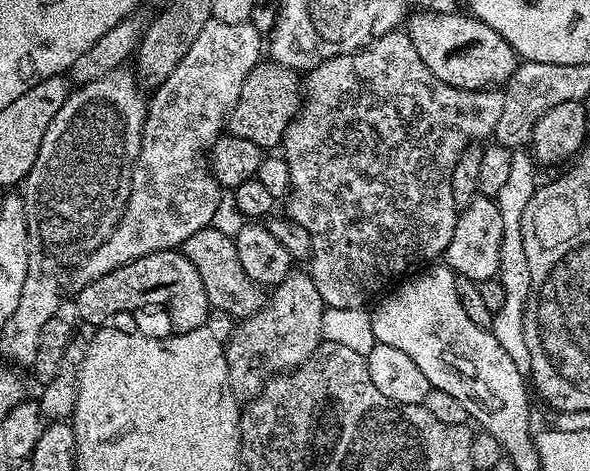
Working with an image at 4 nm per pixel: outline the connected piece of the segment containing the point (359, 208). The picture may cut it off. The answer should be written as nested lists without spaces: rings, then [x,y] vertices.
[[[395,29],[382,35],[379,39],[375,39],[374,42],[363,47],[362,50],[354,51],[350,55],[337,55],[331,59],[325,59],[319,67],[305,72],[302,106],[299,107],[297,115],[290,120],[288,129],[282,134],[280,144],[280,151],[285,158],[290,174],[290,190],[288,192],[290,204],[287,205],[285,214],[293,222],[304,225],[304,229],[308,229],[308,233],[312,237],[314,253],[309,260],[308,271],[326,307],[365,308],[369,299],[377,300],[386,291],[384,289],[389,285],[390,279],[404,274],[409,267],[418,269],[445,256],[446,246],[448,241],[452,241],[452,233],[458,220],[458,211],[452,197],[452,168],[456,166],[456,161],[465,147],[471,146],[475,141],[489,140],[493,136],[501,108],[501,90],[469,91],[463,87],[453,87],[440,81],[440,77],[433,75],[424,65],[424,61],[420,61],[420,53],[416,53],[409,34],[402,29]]]

